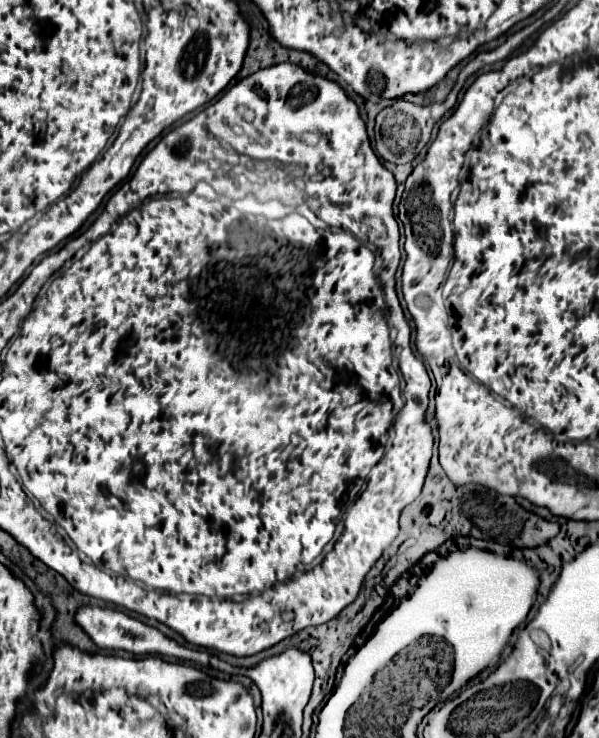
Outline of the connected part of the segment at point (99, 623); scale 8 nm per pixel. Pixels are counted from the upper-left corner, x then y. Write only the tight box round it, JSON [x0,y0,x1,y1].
[76,605,188,661]

